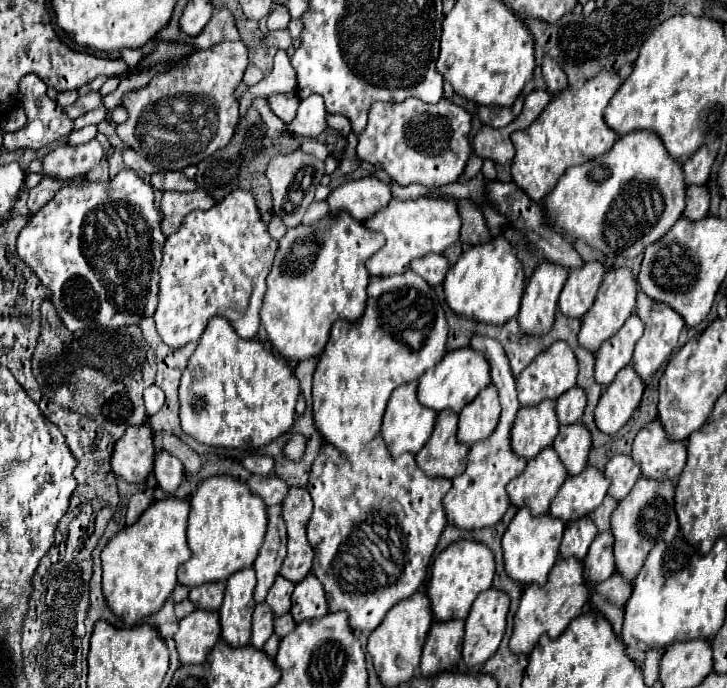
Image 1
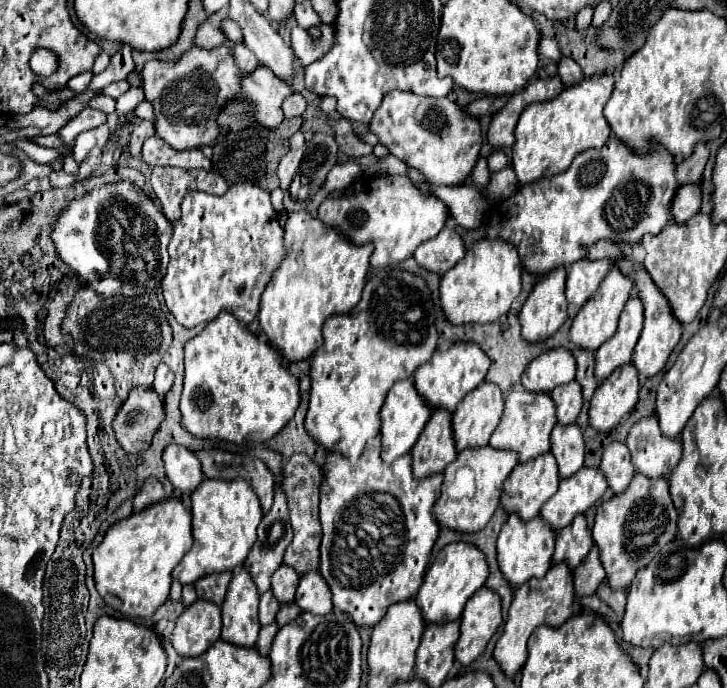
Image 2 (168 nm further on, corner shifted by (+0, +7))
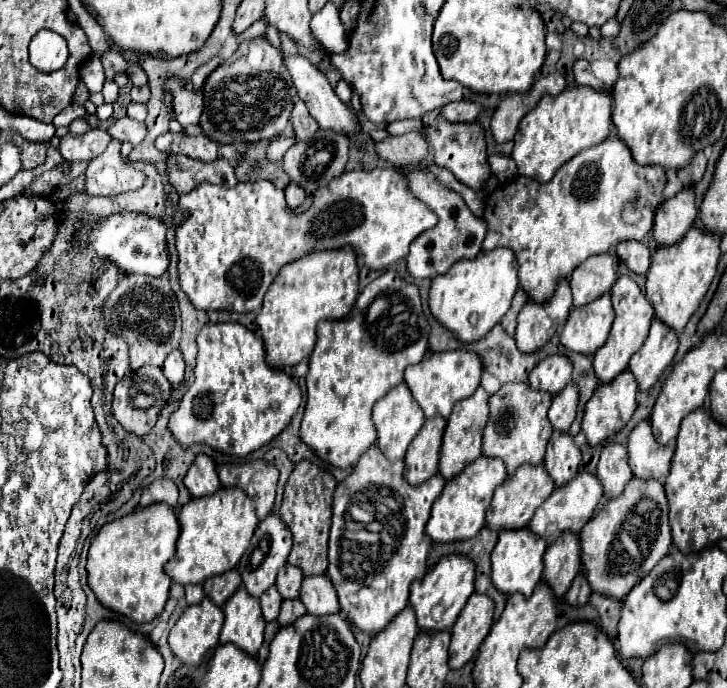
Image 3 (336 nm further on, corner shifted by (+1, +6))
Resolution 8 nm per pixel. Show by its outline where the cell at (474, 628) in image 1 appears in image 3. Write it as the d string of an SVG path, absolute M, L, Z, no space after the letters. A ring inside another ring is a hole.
M472 594L462 608L456 624L452 626L452 644L450 644L450 670L462 668L470 662L484 638L488 636L494 622L494 602L484 594Z

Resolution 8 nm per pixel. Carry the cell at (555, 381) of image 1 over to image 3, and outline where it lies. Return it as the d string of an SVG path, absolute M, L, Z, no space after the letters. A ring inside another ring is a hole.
M548 356L530 372L530 386L548 394L558 394L572 380L572 362L566 356Z

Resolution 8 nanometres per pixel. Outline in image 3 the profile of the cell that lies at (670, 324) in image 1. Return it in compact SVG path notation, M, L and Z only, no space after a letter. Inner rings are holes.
M654 318L644 346L630 358L628 364L628 370L634 374L640 392L646 394L658 382L666 366L672 362L676 348L678 348L676 332Z

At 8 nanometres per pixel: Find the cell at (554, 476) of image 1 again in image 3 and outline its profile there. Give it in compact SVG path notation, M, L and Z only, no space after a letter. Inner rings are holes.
M524 464L516 470L514 476L510 476L504 484L500 484L494 490L494 498L492 498L492 508L488 510L488 518L486 518L486 526L492 526L492 530L500 532L500 530L516 530L516 528L526 528L530 518L534 516L536 508L552 494L554 490L554 482L548 476L546 468L540 466L530 466Z

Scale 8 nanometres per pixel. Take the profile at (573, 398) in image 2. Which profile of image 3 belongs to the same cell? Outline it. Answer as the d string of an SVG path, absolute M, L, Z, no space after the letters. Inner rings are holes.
M570 382L560 394L552 398L552 406L548 410L548 420L552 428L568 432L570 424L576 418L576 406L578 406L578 388Z

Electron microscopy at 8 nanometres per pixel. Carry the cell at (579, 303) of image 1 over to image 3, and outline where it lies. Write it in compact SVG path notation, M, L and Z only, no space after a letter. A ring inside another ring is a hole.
M612 252L596 254L580 262L580 266L576 266L576 270L570 276L574 306L590 304L592 300L610 292L614 280L618 278L616 264L618 264L618 258Z

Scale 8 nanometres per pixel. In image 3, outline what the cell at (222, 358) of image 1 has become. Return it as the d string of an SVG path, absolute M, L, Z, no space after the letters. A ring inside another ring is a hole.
M216 322L208 324L198 334L198 358L194 368L194 382L188 386L180 400L180 406L172 412L168 428L182 448L192 444L208 444L214 450L232 456L248 456L250 452L266 446L278 436L296 414L302 402L302 392L292 376L272 368L264 358L264 342L258 334L244 328L238 322Z

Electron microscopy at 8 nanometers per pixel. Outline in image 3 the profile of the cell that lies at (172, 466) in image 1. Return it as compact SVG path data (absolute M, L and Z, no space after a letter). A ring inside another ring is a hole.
M198 454L184 478L184 484L192 496L206 496L206 494L214 494L216 490L220 490L222 486L216 474L214 460L206 454Z

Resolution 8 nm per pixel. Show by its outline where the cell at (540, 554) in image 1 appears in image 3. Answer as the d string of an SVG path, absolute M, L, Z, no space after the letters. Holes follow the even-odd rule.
M528 528L502 530L498 536L498 544L492 550L492 584L502 594L520 592L524 598L530 598L536 584L540 584L540 580L542 580L544 552L546 552L546 540L532 534Z

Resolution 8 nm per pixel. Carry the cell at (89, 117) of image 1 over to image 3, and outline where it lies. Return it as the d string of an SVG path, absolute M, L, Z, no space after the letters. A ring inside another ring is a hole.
M106 80L104 88L102 88L102 96L104 96L104 102L116 102L120 96L118 84L114 80Z

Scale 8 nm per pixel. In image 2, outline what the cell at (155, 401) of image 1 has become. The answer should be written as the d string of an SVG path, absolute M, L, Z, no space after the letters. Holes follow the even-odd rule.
M159 365L157 371L155 371L155 381L153 381L153 389L155 393L159 393L159 397L163 397L173 385L173 373L169 373L167 365Z

